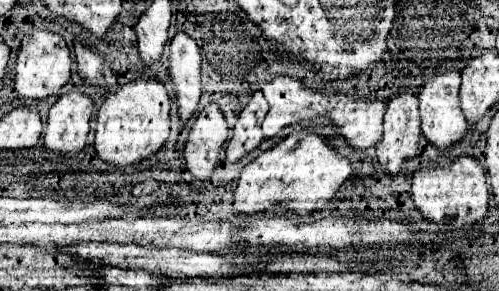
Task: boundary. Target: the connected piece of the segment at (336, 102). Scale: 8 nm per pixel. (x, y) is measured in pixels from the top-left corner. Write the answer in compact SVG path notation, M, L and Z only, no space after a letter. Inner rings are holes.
M279 76L267 82L263 86L263 96L269 102L269 114L263 122L265 140L275 138L285 126L297 126L315 118L325 118L329 124L337 126L337 136L341 136L355 150L367 150L375 146L383 136L383 114L387 106L381 104L381 100L353 100L349 96L333 94L327 90L303 90L303 82L289 76Z

